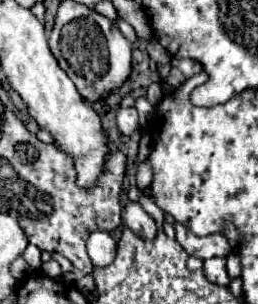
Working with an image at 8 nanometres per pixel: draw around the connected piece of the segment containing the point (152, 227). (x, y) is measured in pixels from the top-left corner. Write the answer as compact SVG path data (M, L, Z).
M129 203L125 207L125 219L123 223L133 229L139 237L143 239L153 239L155 233L157 233L157 223L155 219L141 207L141 203Z

